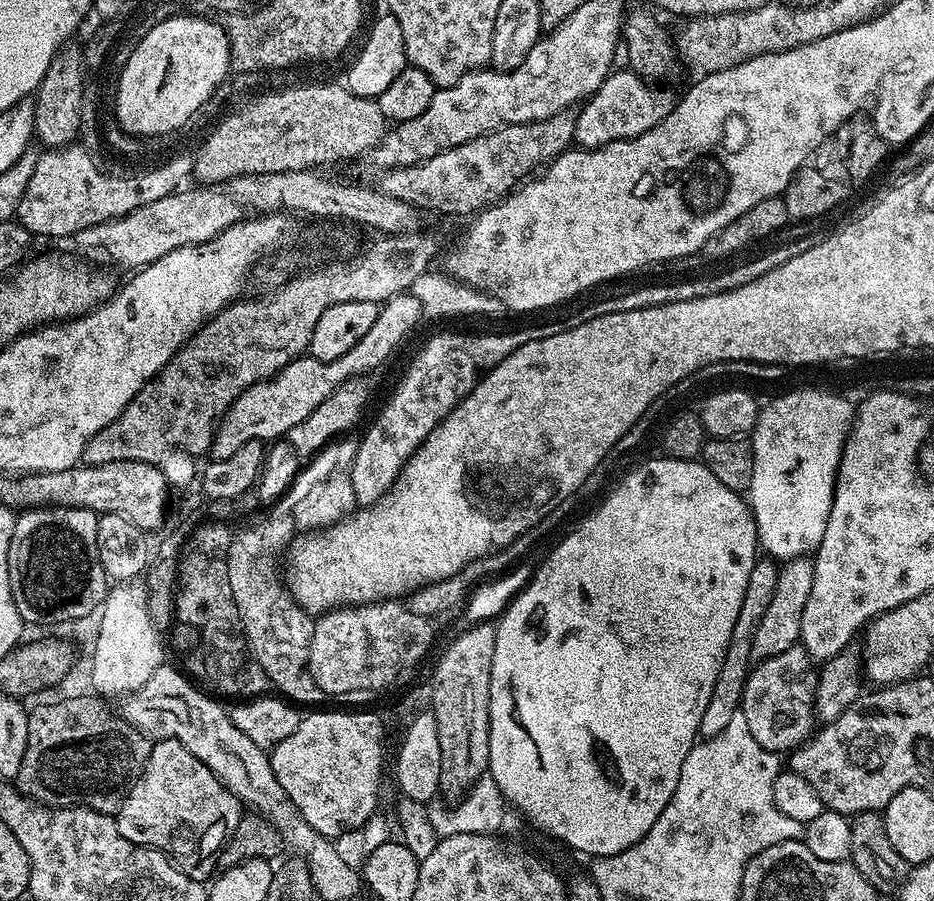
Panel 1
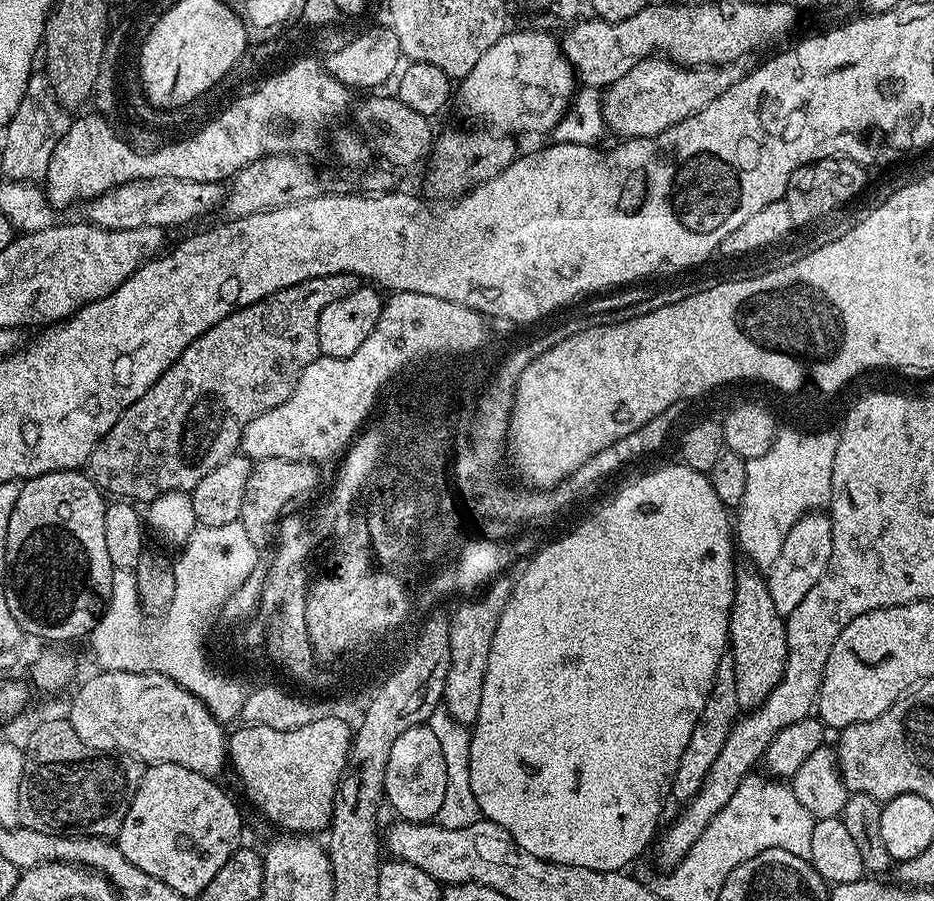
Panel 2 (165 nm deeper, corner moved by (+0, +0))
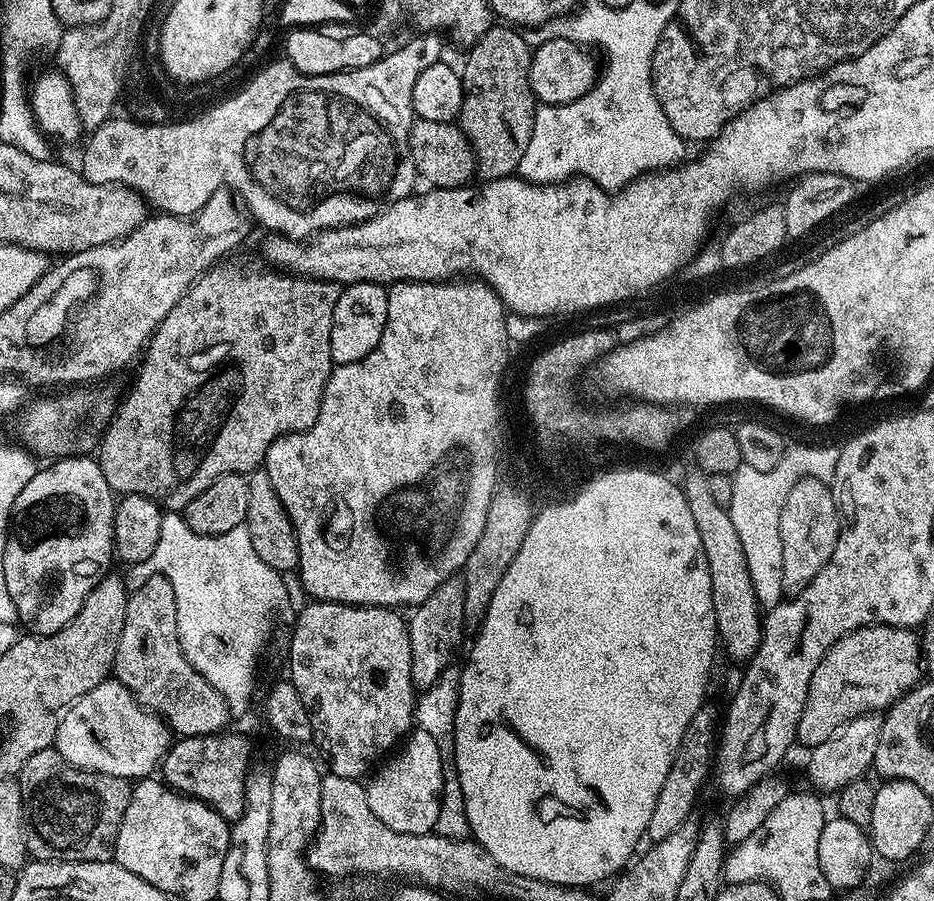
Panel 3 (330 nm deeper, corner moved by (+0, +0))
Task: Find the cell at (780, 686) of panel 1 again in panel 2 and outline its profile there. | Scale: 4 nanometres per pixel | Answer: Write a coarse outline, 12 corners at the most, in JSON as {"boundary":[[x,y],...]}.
{"boundary":[[736,570],[728,638],[738,706],[784,676],[788,625],[767,579]]}

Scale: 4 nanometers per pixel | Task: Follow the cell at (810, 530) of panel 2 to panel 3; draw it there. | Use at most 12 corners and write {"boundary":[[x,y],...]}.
{"boundary":[[796,481],[782,506],[782,590],[830,562],[840,509],[829,485]]}

